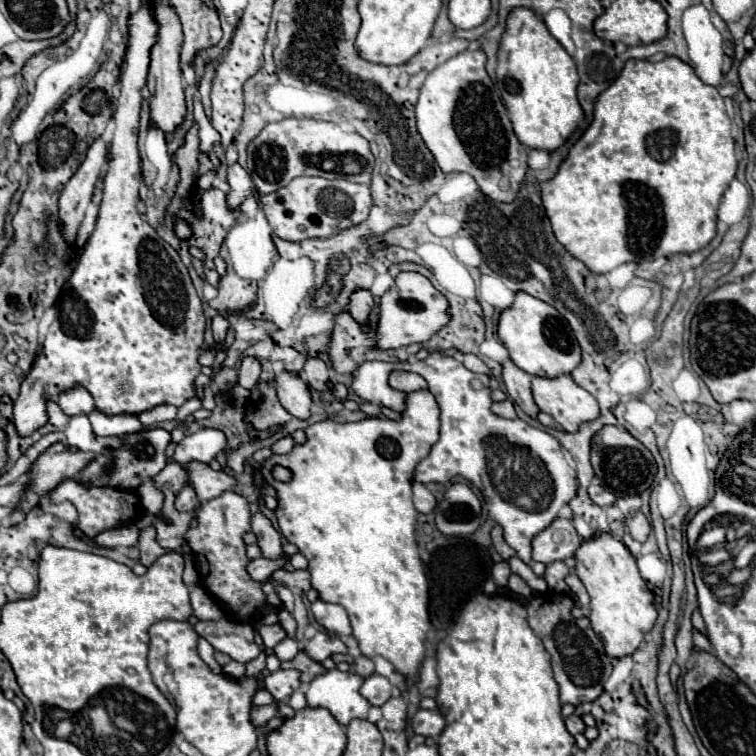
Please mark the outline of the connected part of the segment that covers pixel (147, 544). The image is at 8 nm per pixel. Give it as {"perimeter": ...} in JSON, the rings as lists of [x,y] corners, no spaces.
{"perimeter":[[[147,527],[147,529],[141,531],[141,535],[139,535],[139,545],[137,545],[137,547],[139,547],[139,551],[141,551],[141,559],[139,559],[139,561],[141,561],[145,567],[151,567],[151,565],[155,563],[155,559],[165,553],[165,549],[161,549],[161,547],[157,545],[157,541],[155,541],[153,527]]]}

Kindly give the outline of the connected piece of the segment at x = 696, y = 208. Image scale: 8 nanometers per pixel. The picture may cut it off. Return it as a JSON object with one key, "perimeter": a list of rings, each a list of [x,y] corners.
{"perimeter":[[[665,57],[659,63],[651,61],[639,61],[639,59],[629,59],[609,89],[605,89],[595,105],[593,105],[593,121],[591,125],[583,131],[583,135],[571,145],[567,151],[567,157],[561,161],[557,173],[553,179],[547,179],[541,183],[541,201],[547,213],[547,219],[551,223],[551,229],[557,237],[557,241],[575,257],[579,259],[591,273],[603,275],[609,273],[611,269],[623,265],[623,263],[647,263],[655,261],[659,257],[671,257],[677,253],[695,253],[703,249],[713,237],[715,237],[715,223],[717,223],[717,207],[719,201],[729,187],[731,179],[735,177],[737,171],[737,159],[735,159],[735,143],[731,139],[731,119],[725,111],[723,97],[719,95],[717,89],[705,85],[695,73],[693,67],[683,63],[677,57]]]}

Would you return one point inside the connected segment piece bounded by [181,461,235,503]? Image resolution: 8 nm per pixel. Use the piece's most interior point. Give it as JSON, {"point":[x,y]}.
{"point":[207,483]}

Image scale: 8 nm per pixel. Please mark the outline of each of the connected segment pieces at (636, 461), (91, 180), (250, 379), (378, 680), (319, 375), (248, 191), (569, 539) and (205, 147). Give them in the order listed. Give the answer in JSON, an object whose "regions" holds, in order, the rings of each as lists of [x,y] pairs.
{"regions":[[[[605,425],[601,431],[597,431],[591,439],[591,465],[595,469],[595,477],[601,481],[601,485],[615,493],[615,495],[639,495],[645,489],[653,485],[653,475],[657,471],[657,465],[653,461],[653,455],[649,449],[639,443],[633,435],[629,435],[625,429],[619,429],[615,425]]],[[[97,139],[89,149],[87,157],[77,169],[77,173],[65,185],[59,197],[59,231],[67,245],[77,237],[77,229],[85,217],[85,209],[91,203],[95,183],[101,179],[101,173],[107,163],[107,149],[101,139]]],[[[245,357],[241,367],[239,367],[239,385],[245,389],[253,389],[259,383],[259,373],[261,373],[261,365],[255,357]]],[[[373,673],[371,677],[365,679],[365,683],[363,683],[363,687],[361,687],[361,695],[363,695],[371,705],[383,705],[383,703],[391,697],[391,683],[389,683],[385,677]]],[[[307,357],[305,367],[303,367],[303,375],[307,379],[307,383],[317,389],[317,391],[325,391],[325,383],[329,381],[329,369],[323,363],[323,359],[319,357]]],[[[231,165],[229,171],[227,171],[227,183],[229,183],[229,191],[227,191],[227,207],[233,211],[233,209],[239,209],[241,203],[249,197],[249,195],[255,195],[255,185],[253,185],[253,179],[249,177],[249,173],[239,165]]],[[[557,517],[547,529],[533,537],[533,561],[541,561],[545,565],[557,559],[569,559],[575,555],[579,547],[579,535],[569,519]]],[[[195,95],[195,123],[199,125],[199,141],[201,141],[201,149],[199,149],[199,161],[201,161],[201,169],[199,169],[199,175],[207,173],[207,171],[213,171],[213,163],[209,159],[209,151],[211,147],[215,145],[215,141],[221,139],[221,135],[213,129],[213,125],[209,123],[207,115],[203,113],[203,107],[201,107],[201,101],[199,101],[199,95]]]]}

